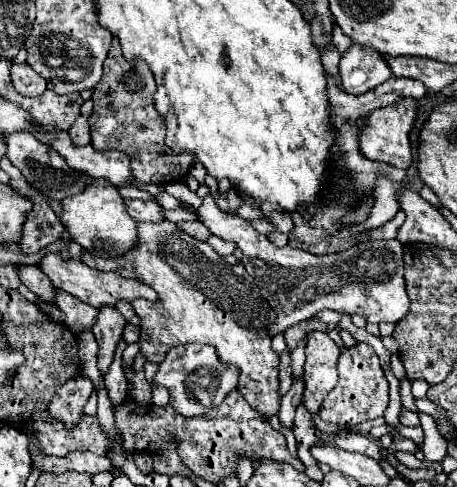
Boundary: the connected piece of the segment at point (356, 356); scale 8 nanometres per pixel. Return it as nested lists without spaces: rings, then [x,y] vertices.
[[[356,344],[350,350],[342,350],[340,360],[338,360],[338,372],[340,380],[334,386],[334,390],[324,398],[320,406],[320,418],[328,420],[340,428],[354,428],[360,422],[374,420],[384,414],[388,406],[388,380],[384,376],[384,370],[378,362],[378,356],[374,350],[366,344]]]

